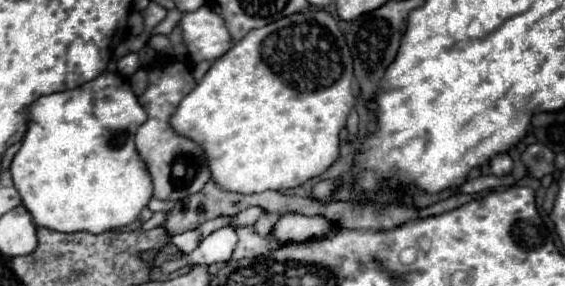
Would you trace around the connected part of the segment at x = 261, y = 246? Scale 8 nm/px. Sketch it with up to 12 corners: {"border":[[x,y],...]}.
{"border":[[236,227],[236,259],[258,257],[274,247],[252,227]]}

